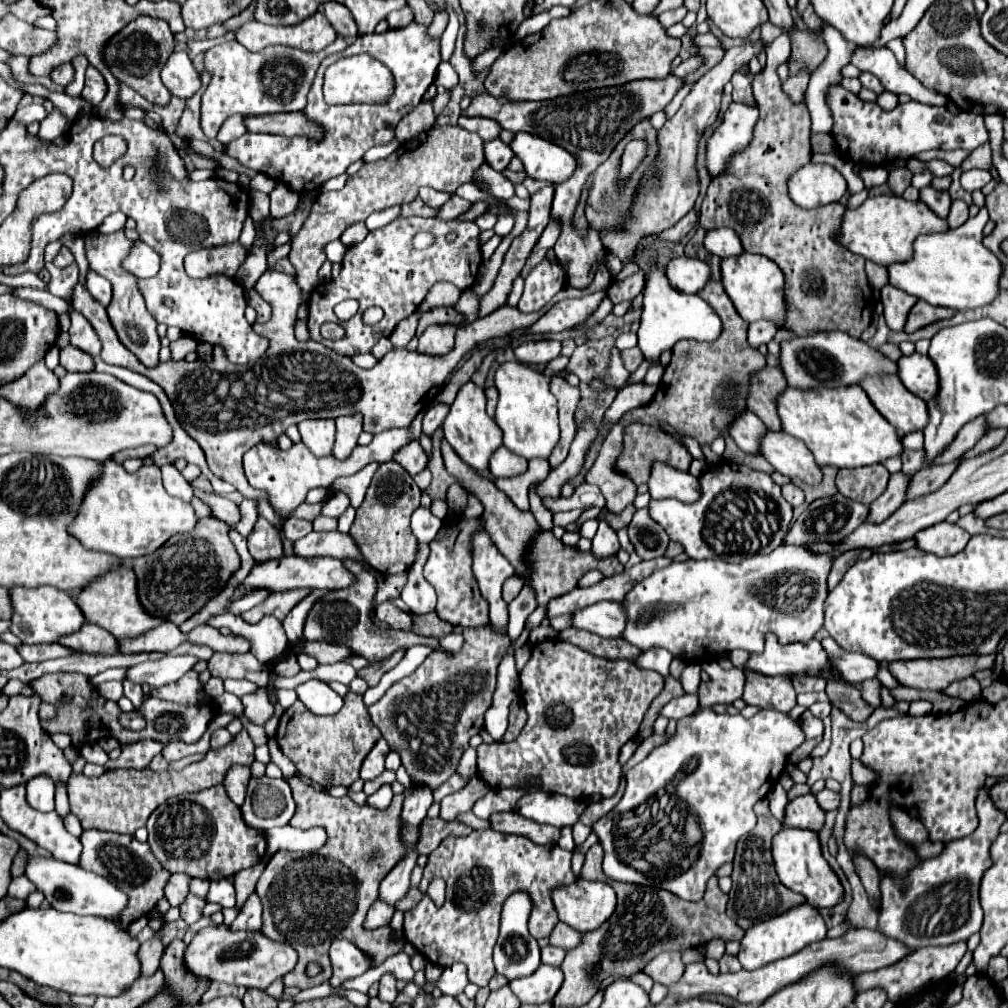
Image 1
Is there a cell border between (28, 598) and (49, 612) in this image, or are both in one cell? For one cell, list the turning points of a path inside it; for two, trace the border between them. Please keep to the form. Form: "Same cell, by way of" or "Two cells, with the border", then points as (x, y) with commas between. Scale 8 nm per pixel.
Same cell, by way of (39, 601)

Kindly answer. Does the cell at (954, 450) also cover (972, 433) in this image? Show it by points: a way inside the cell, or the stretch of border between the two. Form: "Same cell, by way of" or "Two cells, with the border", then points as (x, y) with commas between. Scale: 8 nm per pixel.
Same cell, by way of (965, 444)

